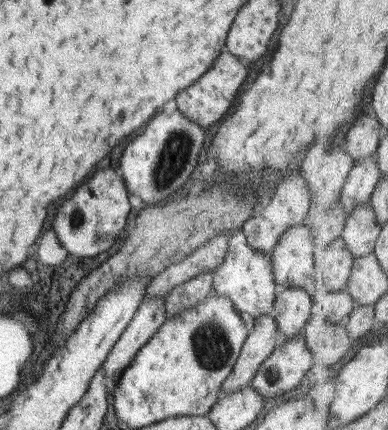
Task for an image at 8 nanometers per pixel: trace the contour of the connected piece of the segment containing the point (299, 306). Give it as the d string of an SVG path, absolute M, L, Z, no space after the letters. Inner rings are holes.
M312 288L278 289L272 310L280 335L293 339L304 331L312 313Z

